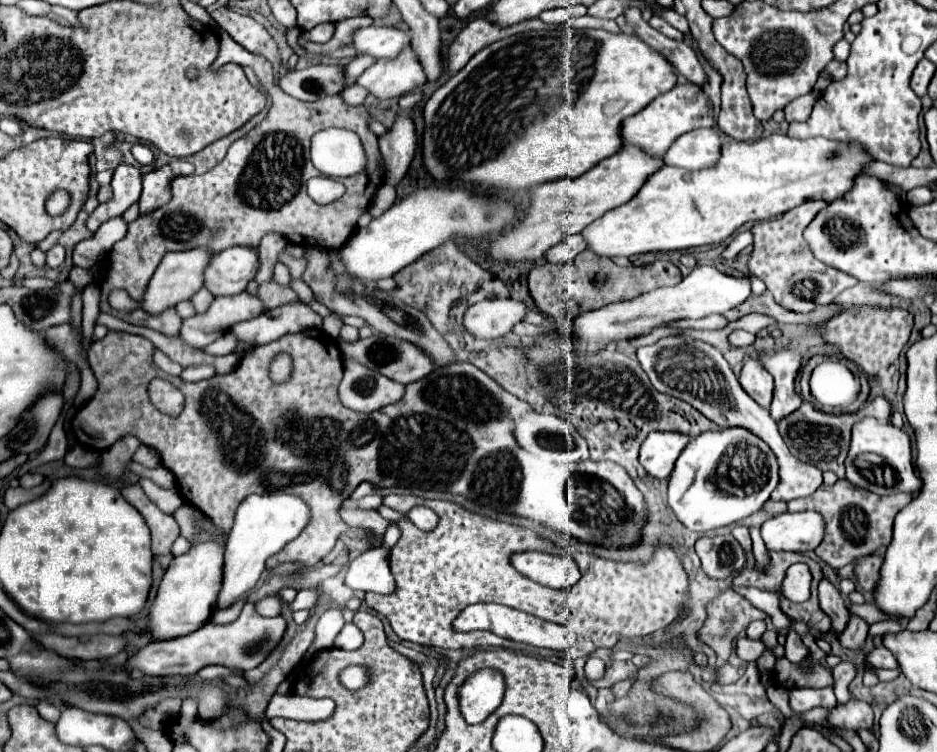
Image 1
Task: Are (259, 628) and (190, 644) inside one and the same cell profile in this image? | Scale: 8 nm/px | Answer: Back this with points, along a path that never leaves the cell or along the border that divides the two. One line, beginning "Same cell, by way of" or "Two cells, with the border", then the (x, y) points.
Same cell, by way of (224, 633)

